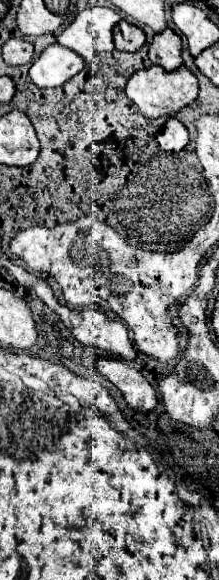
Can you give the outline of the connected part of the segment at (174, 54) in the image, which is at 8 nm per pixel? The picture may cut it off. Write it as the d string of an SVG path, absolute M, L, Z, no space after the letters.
M165 29L153 37L149 45L149 59L153 65L163 67L165 71L175 71L183 65L181 57L181 39L173 29Z

